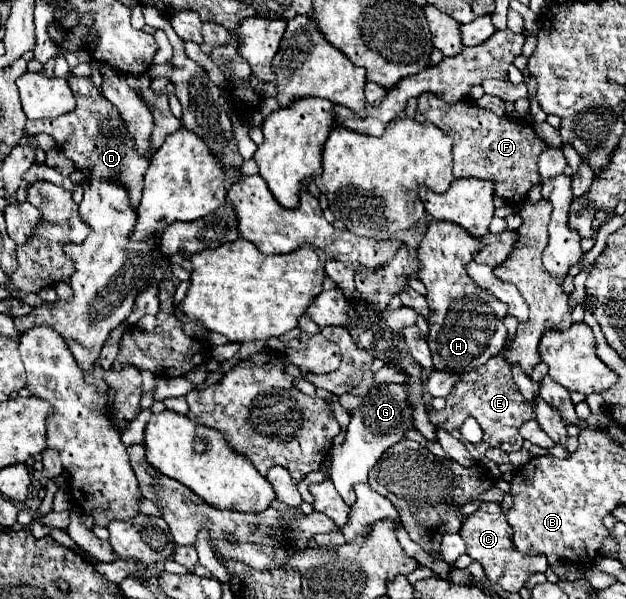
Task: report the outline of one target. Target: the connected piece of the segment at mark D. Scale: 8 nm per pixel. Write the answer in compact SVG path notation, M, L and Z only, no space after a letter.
M68 75L70 87L78 87L78 105L72 113L64 113L56 119L46 119L46 125L42 125L42 119L26 121L28 133L48 133L56 139L58 147L66 153L66 157L74 163L78 171L84 171L88 179L110 179L126 185L126 191L130 193L130 205L134 209L140 203L142 193L142 179L144 171L148 169L150 155L142 155L134 149L134 139L130 133L126 133L126 125L120 117L120 113L102 97L102 93L94 87L90 77L74 77Z

